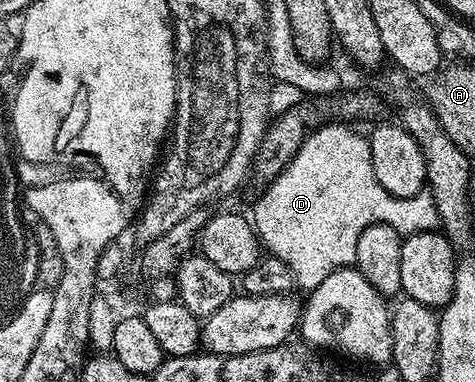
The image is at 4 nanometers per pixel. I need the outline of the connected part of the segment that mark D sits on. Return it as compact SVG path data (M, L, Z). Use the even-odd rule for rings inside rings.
M325 124L313 129L279 176L265 187L266 192L257 202L252 215L253 226L265 251L271 257L289 264L293 283L308 292L322 284L330 272L355 263L358 236L362 236L367 226L381 222L397 230L400 235L407 236L436 230L440 225L438 208L434 204L431 190L423 188L409 198L396 198L382 188L371 167L369 139L352 130L355 129L348 124Z

